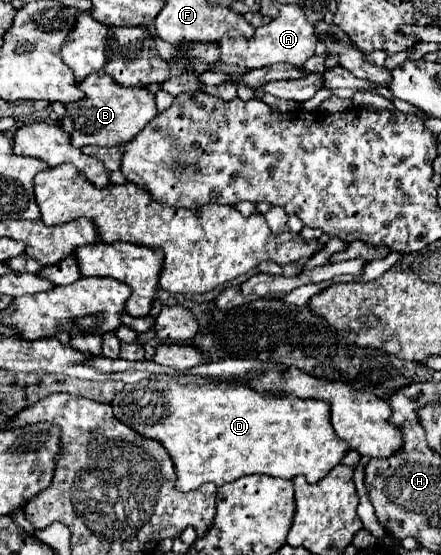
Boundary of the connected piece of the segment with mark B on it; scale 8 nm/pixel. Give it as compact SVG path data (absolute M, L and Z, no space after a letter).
M90 74L84 78L78 88L84 92L80 102L72 102L66 108L64 118L58 124L70 134L72 146L118 146L134 138L158 112L154 104L154 96L146 88L120 86L106 74Z

